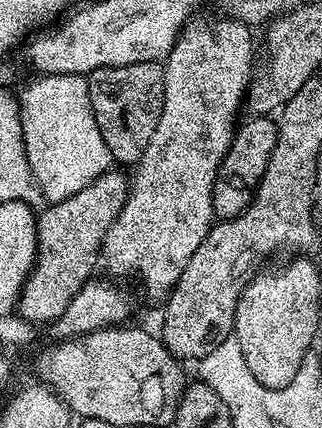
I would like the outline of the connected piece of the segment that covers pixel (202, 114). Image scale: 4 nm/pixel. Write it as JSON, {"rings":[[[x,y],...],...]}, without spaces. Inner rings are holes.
{"rings":[[[230,16],[222,17],[196,17],[194,20],[188,22],[183,33],[180,34],[178,40],[175,42],[175,46],[167,53],[167,57],[162,63],[165,92],[163,93],[161,116],[157,120],[157,128],[153,128],[153,136],[149,140],[149,144],[145,147],[145,152],[139,157],[139,161],[134,167],[134,170],[136,169],[135,178],[133,174],[129,182],[129,193],[125,204],[121,208],[117,220],[113,220],[113,224],[105,236],[102,246],[101,258],[105,264],[107,261],[108,272],[106,271],[106,273],[108,275],[114,276],[119,280],[136,278],[147,289],[149,297],[159,298],[159,300],[166,299],[167,295],[171,293],[171,290],[175,287],[177,280],[181,276],[181,272],[185,272],[185,264],[189,264],[193,252],[197,252],[197,248],[201,248],[201,240],[205,240],[205,236],[211,231],[212,225],[216,221],[216,216],[213,212],[213,184],[219,171],[219,161],[223,159],[225,152],[229,148],[231,139],[235,137],[237,129],[235,117],[238,116],[239,109],[241,111],[244,109],[247,87],[250,86],[253,77],[253,61],[251,62],[252,27],[248,26],[246,22],[239,21],[237,18]]]}

